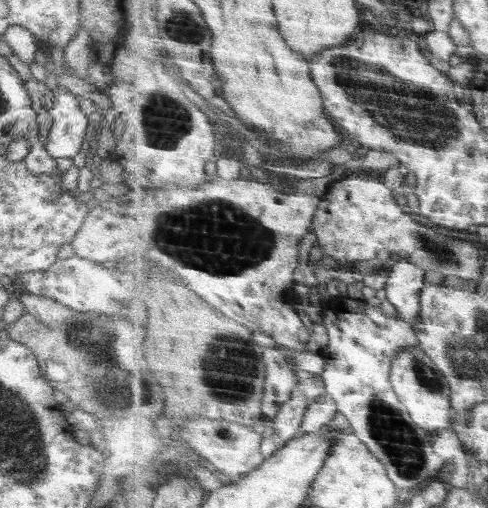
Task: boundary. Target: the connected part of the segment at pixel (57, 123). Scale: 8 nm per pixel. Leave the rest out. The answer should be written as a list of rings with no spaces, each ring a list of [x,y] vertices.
[[[58,86],[53,93],[54,100],[49,109],[52,127],[45,148],[54,159],[72,159],[80,151],[84,141],[88,129],[88,115],[80,110],[78,98],[66,88]]]

